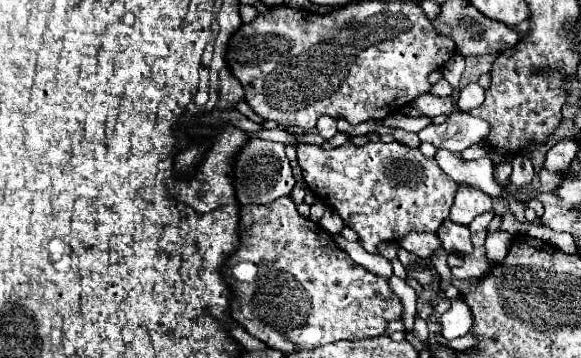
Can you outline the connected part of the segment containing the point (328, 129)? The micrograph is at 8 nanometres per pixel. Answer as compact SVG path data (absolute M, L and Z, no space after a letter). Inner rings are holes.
M327 115L319 117L319 121L317 121L317 133L321 137L325 137L325 139L335 137L335 133L337 133L337 121L333 117L327 117Z

